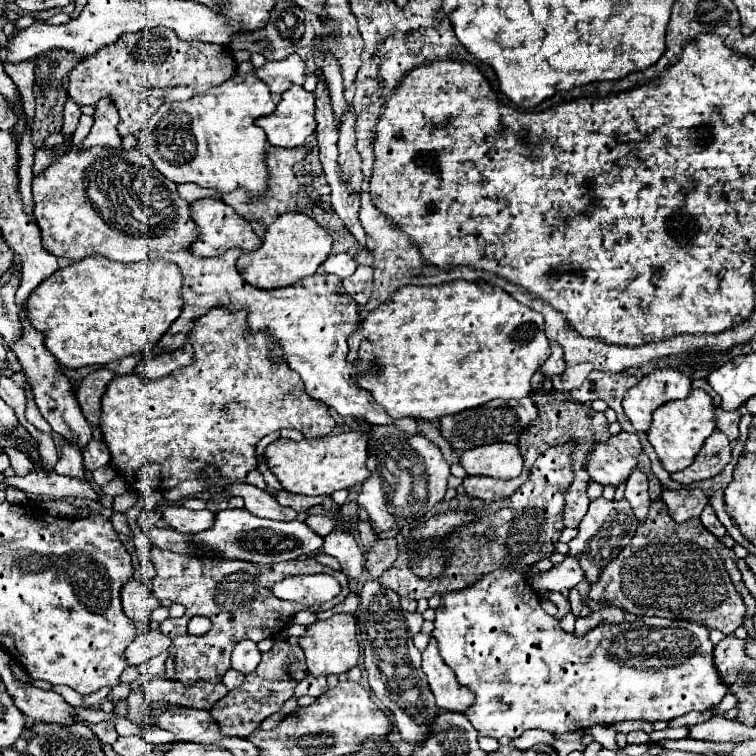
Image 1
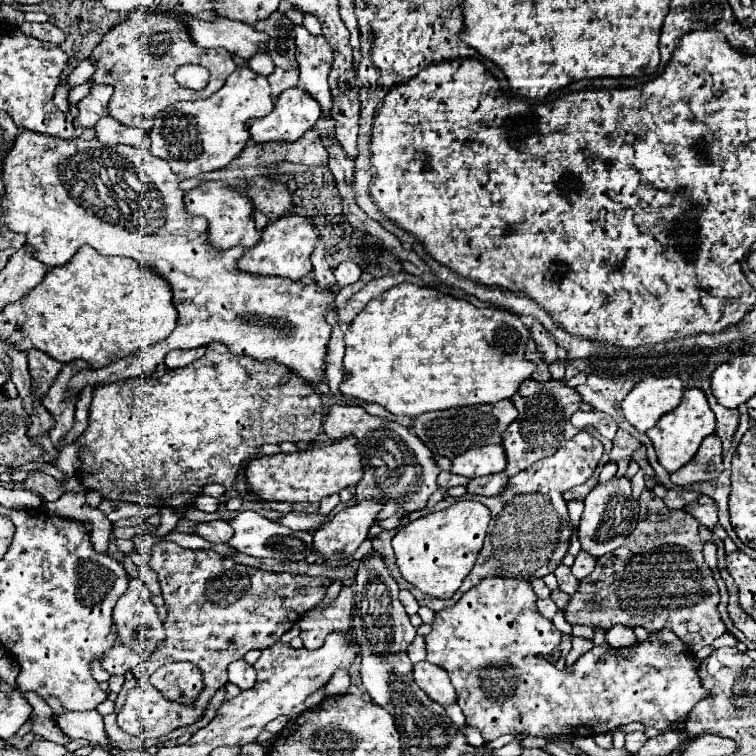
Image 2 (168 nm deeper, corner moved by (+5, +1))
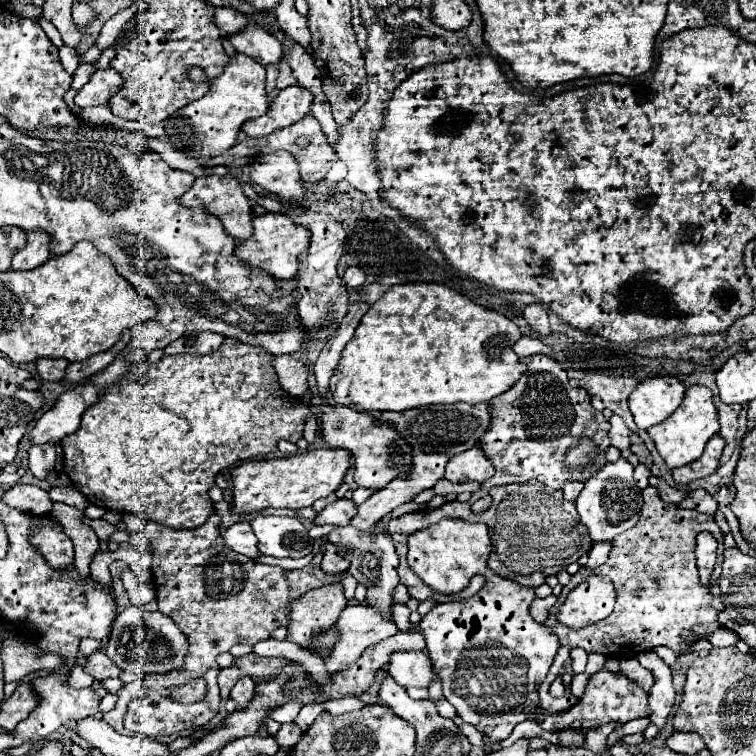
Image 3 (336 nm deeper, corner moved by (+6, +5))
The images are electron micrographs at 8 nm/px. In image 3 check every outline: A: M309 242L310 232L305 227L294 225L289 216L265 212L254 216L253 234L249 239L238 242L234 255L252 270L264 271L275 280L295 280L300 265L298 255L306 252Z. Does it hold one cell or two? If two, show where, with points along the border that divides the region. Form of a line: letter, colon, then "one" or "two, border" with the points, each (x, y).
A: one

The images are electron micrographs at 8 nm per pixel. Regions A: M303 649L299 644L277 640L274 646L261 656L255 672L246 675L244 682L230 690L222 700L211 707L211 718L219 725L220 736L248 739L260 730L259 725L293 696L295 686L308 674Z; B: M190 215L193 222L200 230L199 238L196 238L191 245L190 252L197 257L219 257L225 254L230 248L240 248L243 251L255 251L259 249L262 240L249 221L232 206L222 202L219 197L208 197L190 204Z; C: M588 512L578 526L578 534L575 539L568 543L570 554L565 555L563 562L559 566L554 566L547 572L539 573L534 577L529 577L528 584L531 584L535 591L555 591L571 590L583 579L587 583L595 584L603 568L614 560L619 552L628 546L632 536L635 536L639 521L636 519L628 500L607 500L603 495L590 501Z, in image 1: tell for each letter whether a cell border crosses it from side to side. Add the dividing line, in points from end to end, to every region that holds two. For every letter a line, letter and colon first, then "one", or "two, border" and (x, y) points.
A: one
B: one
C: two, border (569, 555), (573, 555), (578, 560), (584, 578)

